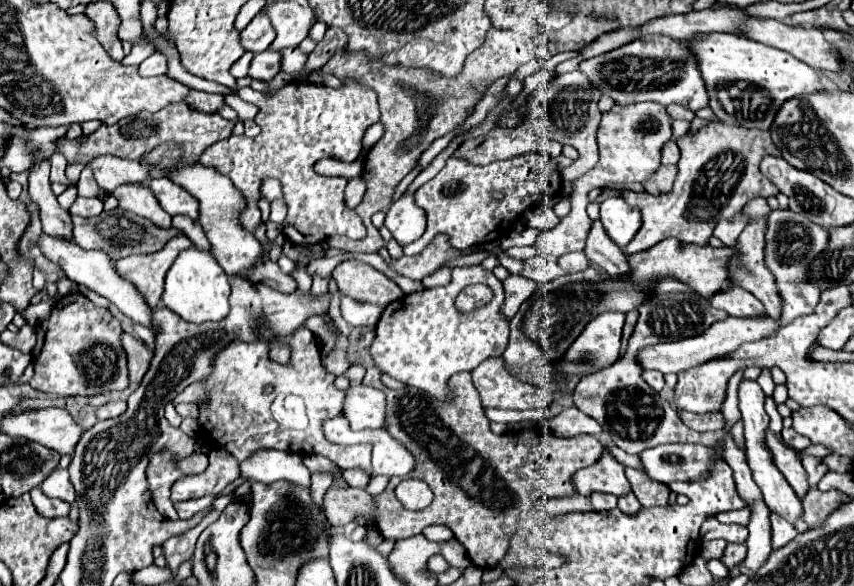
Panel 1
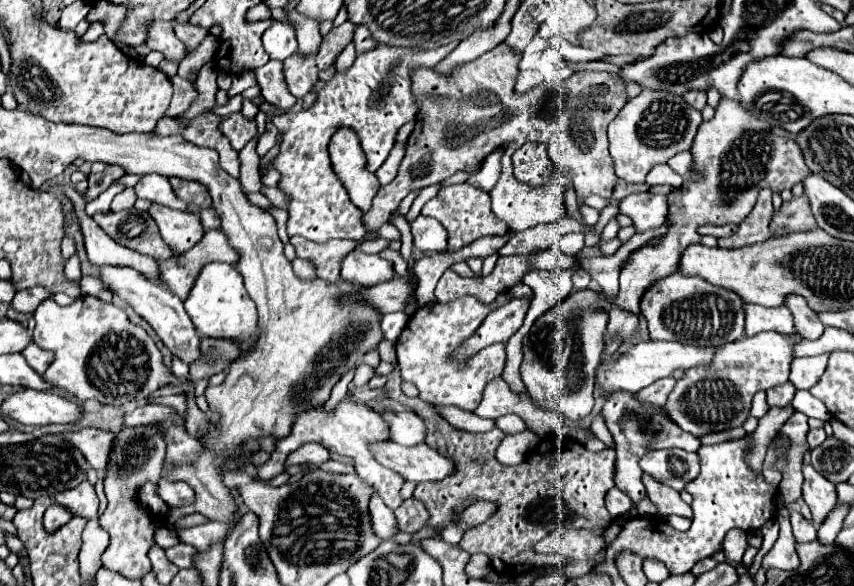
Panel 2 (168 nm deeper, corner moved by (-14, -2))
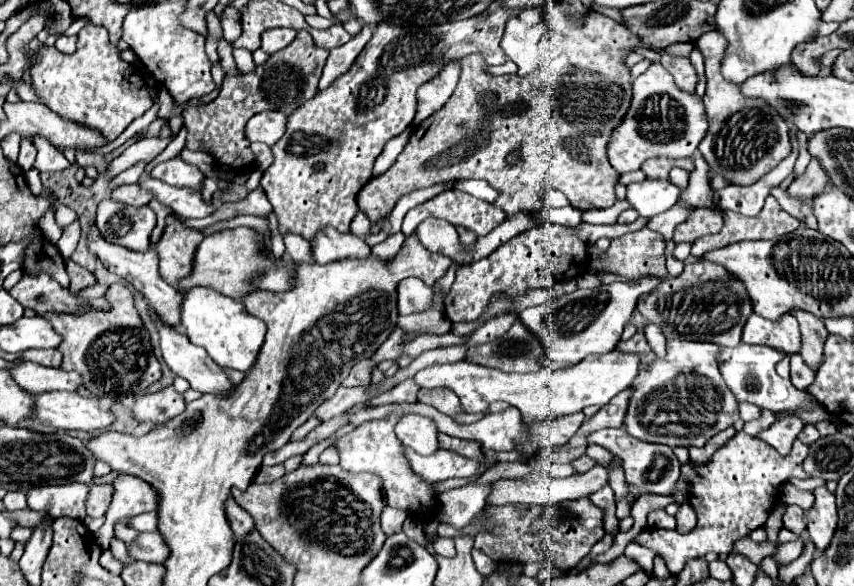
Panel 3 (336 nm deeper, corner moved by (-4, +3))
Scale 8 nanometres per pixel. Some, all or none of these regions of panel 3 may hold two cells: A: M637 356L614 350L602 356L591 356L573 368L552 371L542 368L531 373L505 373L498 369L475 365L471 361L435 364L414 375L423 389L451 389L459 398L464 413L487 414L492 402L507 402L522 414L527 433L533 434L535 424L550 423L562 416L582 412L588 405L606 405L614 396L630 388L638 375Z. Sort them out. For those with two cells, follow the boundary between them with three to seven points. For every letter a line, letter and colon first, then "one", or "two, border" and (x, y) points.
A: one

